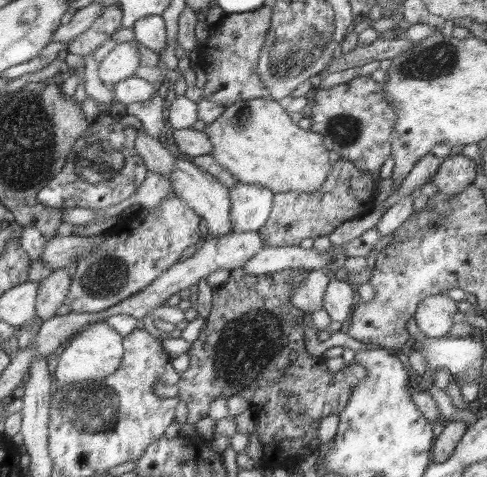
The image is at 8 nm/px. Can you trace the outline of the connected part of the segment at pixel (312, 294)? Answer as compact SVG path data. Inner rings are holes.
M322 269L308 272L306 277L294 284L295 293L292 295L292 301L305 313L324 308L324 292L331 277L331 274L324 273Z

